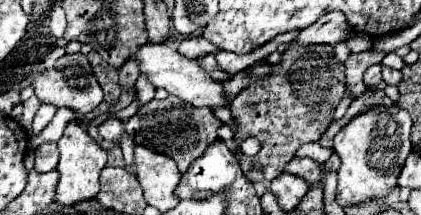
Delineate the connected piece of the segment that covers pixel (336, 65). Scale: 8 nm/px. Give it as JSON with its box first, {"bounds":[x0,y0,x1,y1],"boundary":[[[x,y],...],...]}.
{"bounds":[230,42,346,196],"boundary":[[[292,42],[288,52],[282,56],[274,72],[264,82],[252,82],[250,88],[242,90],[230,104],[236,120],[236,142],[254,136],[262,148],[256,156],[240,154],[240,166],[244,176],[254,184],[256,194],[264,196],[270,192],[270,182],[284,172],[296,150],[306,142],[316,142],[332,122],[334,108],[346,92],[344,64],[334,58],[332,46],[300,46]]]}

